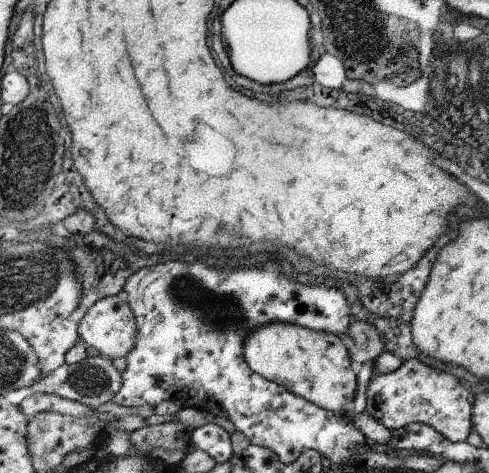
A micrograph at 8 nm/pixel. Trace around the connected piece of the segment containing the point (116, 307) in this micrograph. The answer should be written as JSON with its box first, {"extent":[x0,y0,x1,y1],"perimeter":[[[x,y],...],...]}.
{"extent":[79,296,137,358],"perimeter":[[[119,296],[113,298],[103,298],[95,302],[79,322],[79,340],[85,344],[87,350],[93,350],[95,354],[103,358],[121,358],[127,356],[135,348],[135,338],[137,338],[137,322],[135,314],[129,308],[127,302],[123,302]]]}

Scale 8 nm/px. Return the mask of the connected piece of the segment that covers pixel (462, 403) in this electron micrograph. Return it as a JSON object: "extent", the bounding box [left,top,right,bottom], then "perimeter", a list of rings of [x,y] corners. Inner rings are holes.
{"extent":[365,360,473,444],"perimeter":[[[407,360],[395,372],[371,378],[365,410],[391,432],[407,424],[427,424],[453,444],[465,442],[473,432],[467,390],[453,376],[435,372],[419,360]]]}

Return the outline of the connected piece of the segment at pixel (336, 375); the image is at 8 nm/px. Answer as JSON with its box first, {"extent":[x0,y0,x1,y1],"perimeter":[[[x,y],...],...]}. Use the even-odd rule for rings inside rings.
{"extent":[243,324,357,414],"perimeter":[[[297,324],[259,326],[259,330],[243,342],[243,358],[255,374],[285,386],[291,394],[333,414],[347,414],[345,404],[351,402],[357,392],[357,376],[351,370],[349,350],[337,334],[317,332]]]}

